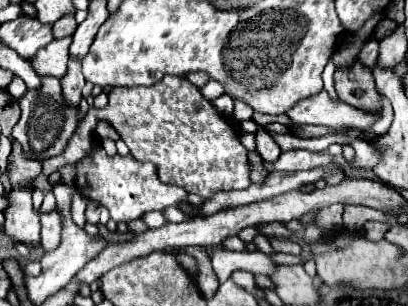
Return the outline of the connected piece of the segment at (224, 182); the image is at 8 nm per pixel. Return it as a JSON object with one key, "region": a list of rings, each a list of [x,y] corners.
{"region":[[[169,74],[165,78],[161,78],[159,82],[155,82],[153,86],[113,88],[109,92],[109,104],[103,110],[91,108],[87,112],[87,116],[81,120],[75,134],[71,136],[65,152],[61,156],[42,161],[42,173],[45,176],[48,177],[51,172],[61,170],[61,166],[65,166],[65,164],[77,163],[87,155],[87,152],[91,151],[92,136],[90,135],[95,133],[97,120],[109,122],[119,132],[119,136],[125,140],[125,144],[129,146],[135,160],[155,164],[157,174],[159,174],[161,182],[165,182],[165,184],[181,186],[187,192],[197,194],[201,198],[209,198],[217,190],[233,190],[233,188],[239,190],[239,188],[247,188],[251,184],[249,170],[247,170],[247,148],[239,142],[237,128],[229,120],[225,120],[221,114],[217,114],[213,104],[201,96],[199,88],[195,88],[185,78],[169,76]]]}

